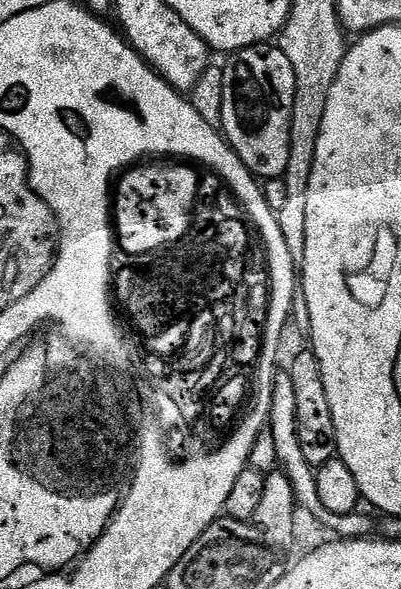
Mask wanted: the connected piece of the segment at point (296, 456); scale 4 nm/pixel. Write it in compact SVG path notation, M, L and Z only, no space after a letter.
M280 369L274 377L274 391L271 394L270 413L268 414L267 429L274 435L275 448L277 450L277 461L279 470L284 472L284 476L290 481L294 489L296 506L301 512L309 511L318 522L324 527L329 527L333 531L333 536L341 539L366 539L373 534L372 519L368 515L353 513L351 515L339 515L330 513L326 505L322 505L322 497L318 497L318 485L315 474L310 473L308 462L302 454L302 444L298 442L298 421L294 408L298 405L298 400L294 397L294 381L287 370Z

